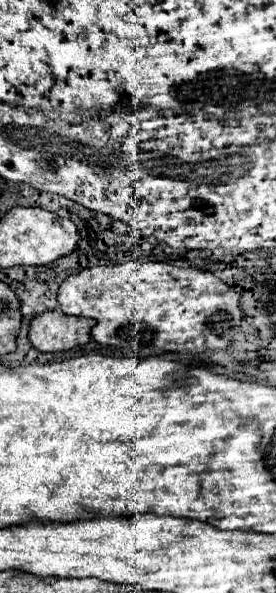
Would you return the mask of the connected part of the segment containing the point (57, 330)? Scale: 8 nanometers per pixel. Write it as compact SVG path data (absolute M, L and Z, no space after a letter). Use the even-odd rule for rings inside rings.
M61 309L35 315L29 325L29 341L39 351L69 351L91 339L93 319L71 317Z

